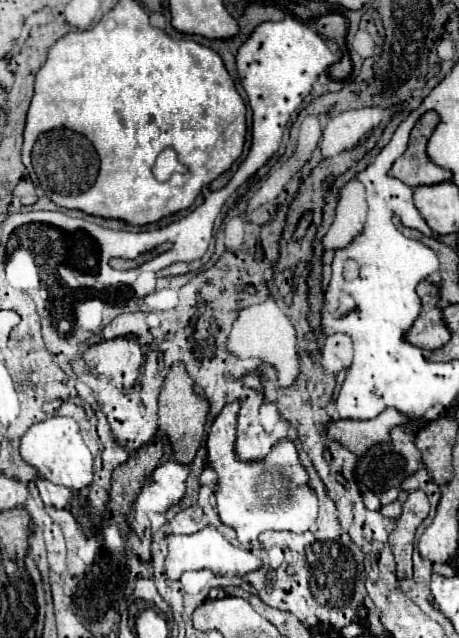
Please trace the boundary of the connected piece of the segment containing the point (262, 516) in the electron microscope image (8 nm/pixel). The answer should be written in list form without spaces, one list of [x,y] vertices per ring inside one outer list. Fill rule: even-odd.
[[[239,402],[223,406],[207,434],[207,458],[217,472],[215,500],[219,520],[237,532],[237,540],[247,544],[267,530],[307,532],[317,518],[317,498],[307,486],[307,472],[299,464],[295,444],[281,440],[265,460],[245,464],[235,456],[235,418]]]

